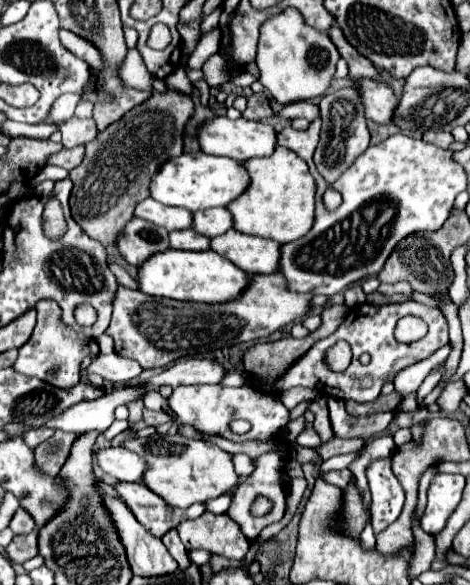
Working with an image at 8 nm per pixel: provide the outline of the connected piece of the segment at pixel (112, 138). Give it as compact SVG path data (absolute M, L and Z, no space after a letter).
M172 90L166 94L152 92L150 100L130 110L86 144L84 162L70 170L74 182L70 208L74 220L90 238L104 246L116 242L124 226L134 218L134 208L150 196L148 186L154 172L158 172L166 160L182 154L184 126L192 114L194 104L190 96Z

